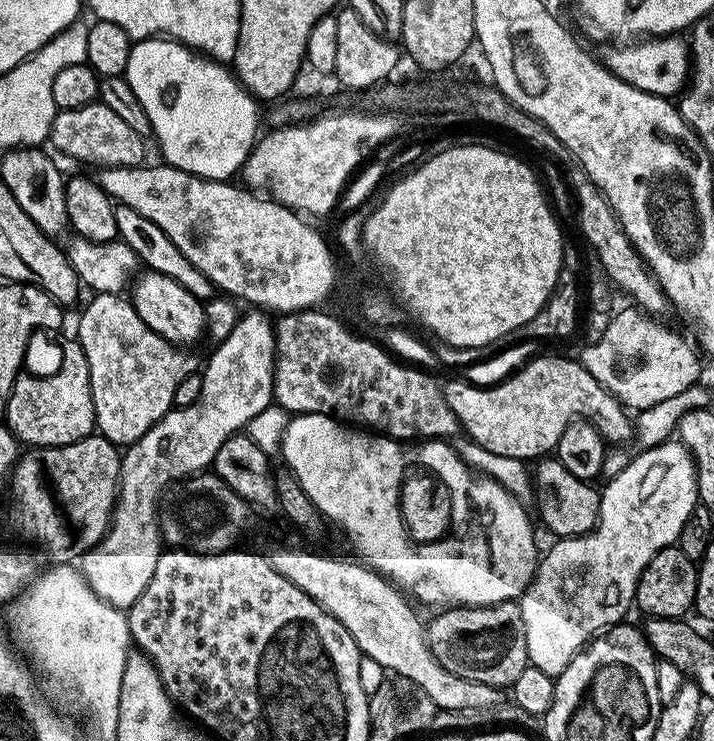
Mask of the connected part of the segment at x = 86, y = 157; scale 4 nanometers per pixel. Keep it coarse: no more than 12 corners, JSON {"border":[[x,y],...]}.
{"border":[[110,106],[59,110],[48,140],[101,168],[139,168],[146,142]]}

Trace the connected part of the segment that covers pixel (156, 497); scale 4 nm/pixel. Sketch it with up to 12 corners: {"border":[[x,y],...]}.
{"border":[[248,310],[190,406],[120,458],[112,523],[78,571],[127,610],[162,551],[158,505],[273,403],[276,330]]}

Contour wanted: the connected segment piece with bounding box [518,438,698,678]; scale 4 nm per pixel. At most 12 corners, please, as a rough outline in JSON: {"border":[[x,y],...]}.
{"border":[[688,447],[637,451],[518,603],[553,678],[625,619],[698,503]]}

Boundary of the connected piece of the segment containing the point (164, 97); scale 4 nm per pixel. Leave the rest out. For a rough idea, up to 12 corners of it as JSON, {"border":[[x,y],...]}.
{"border":[[133,43],[124,76],[161,157],[207,180],[243,169],[256,97],[181,44]]}

